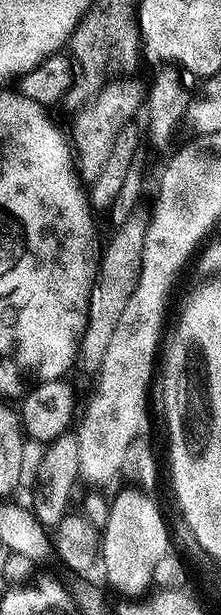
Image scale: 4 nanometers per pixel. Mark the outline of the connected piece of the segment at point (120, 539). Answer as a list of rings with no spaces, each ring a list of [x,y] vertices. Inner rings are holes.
[[[126,487],[116,498],[112,497],[109,507],[109,522],[102,532],[102,565],[104,561],[104,577],[120,593],[125,593],[128,599],[136,599],[139,593],[147,594],[152,585],[154,567],[162,555],[170,552],[168,545],[168,529],[164,526],[164,517],[160,509],[144,493],[138,493],[137,488]]]

